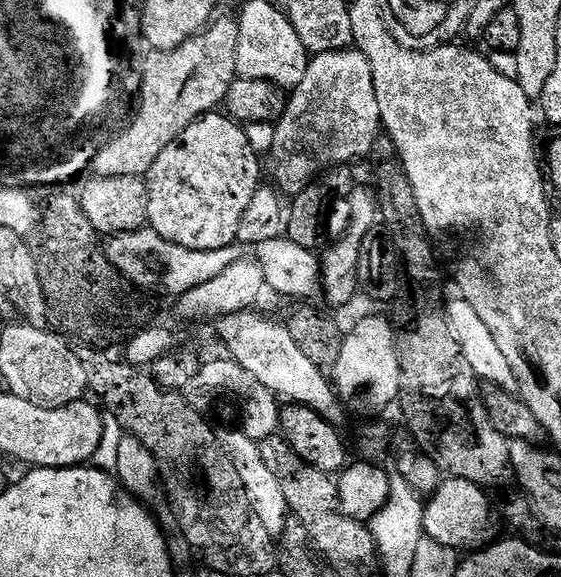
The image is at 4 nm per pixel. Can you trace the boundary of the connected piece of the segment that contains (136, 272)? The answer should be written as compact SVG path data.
M151 228L117 234L111 240L106 248L108 258L129 282L138 288L149 288L148 286L161 282L163 288L172 293L172 296L185 294L186 291L209 283L234 263L243 261L246 256L245 247L237 243L220 249L188 249L173 244Z

